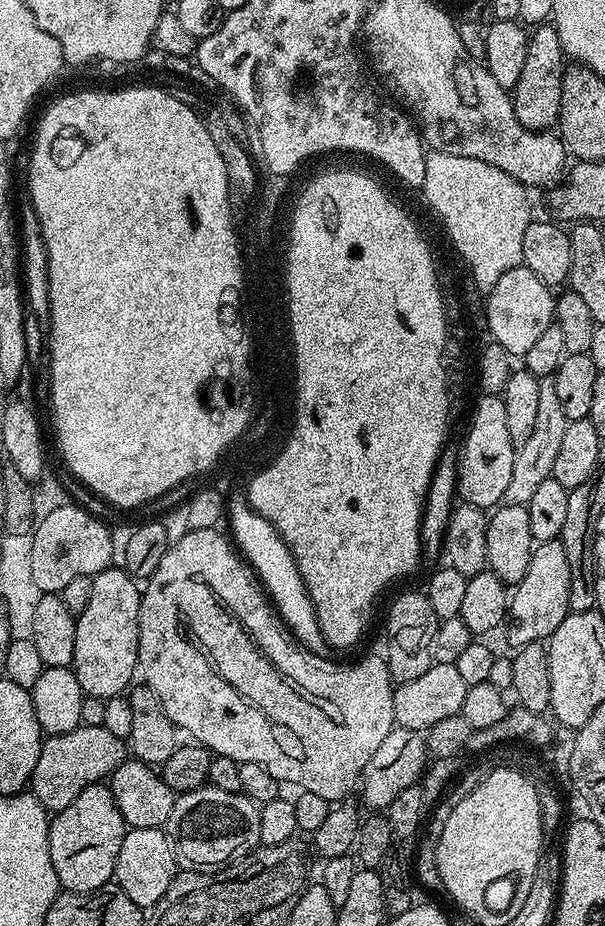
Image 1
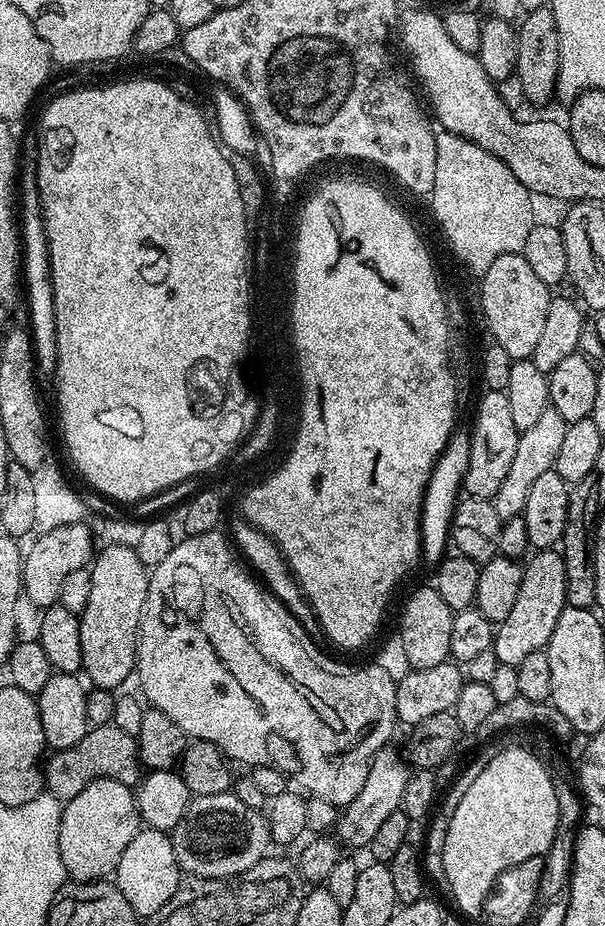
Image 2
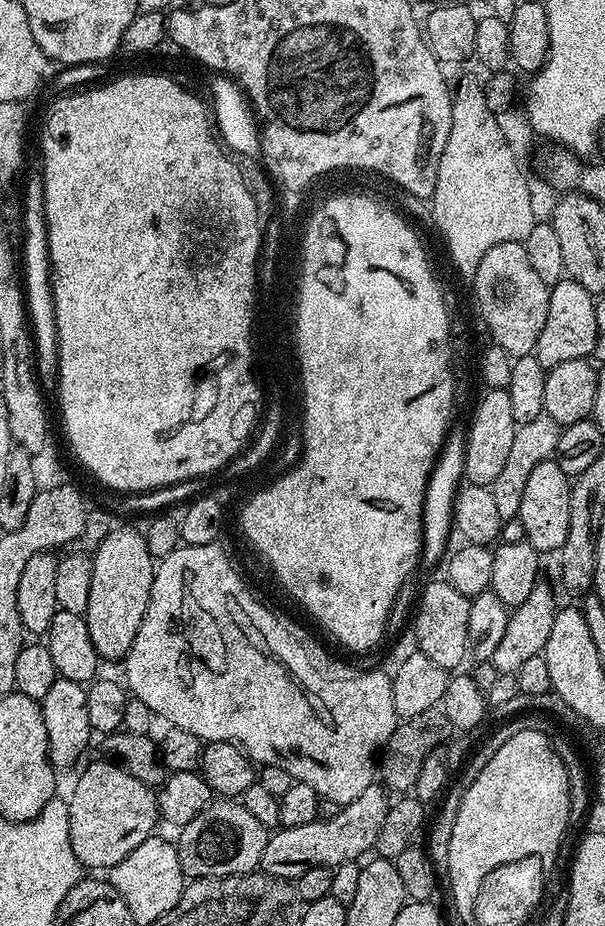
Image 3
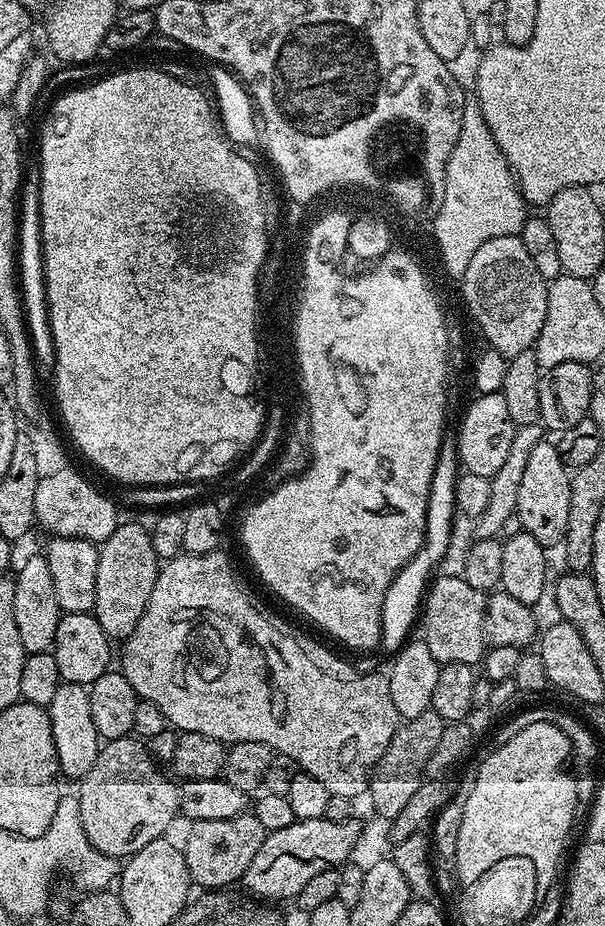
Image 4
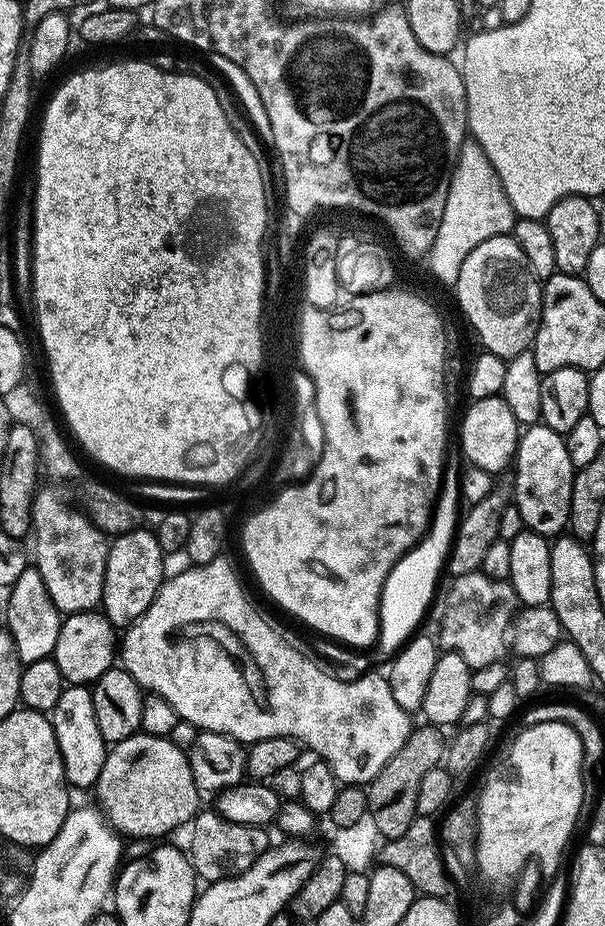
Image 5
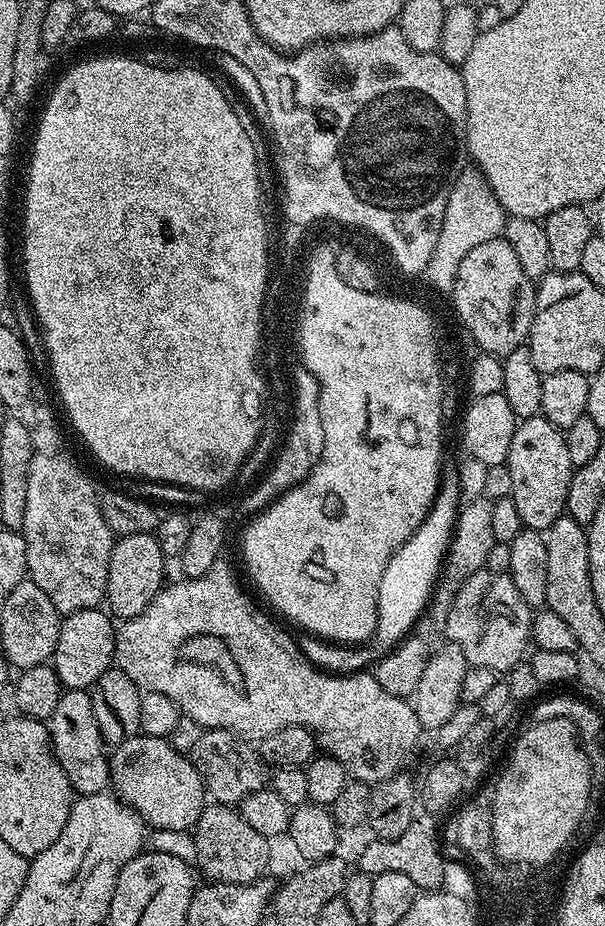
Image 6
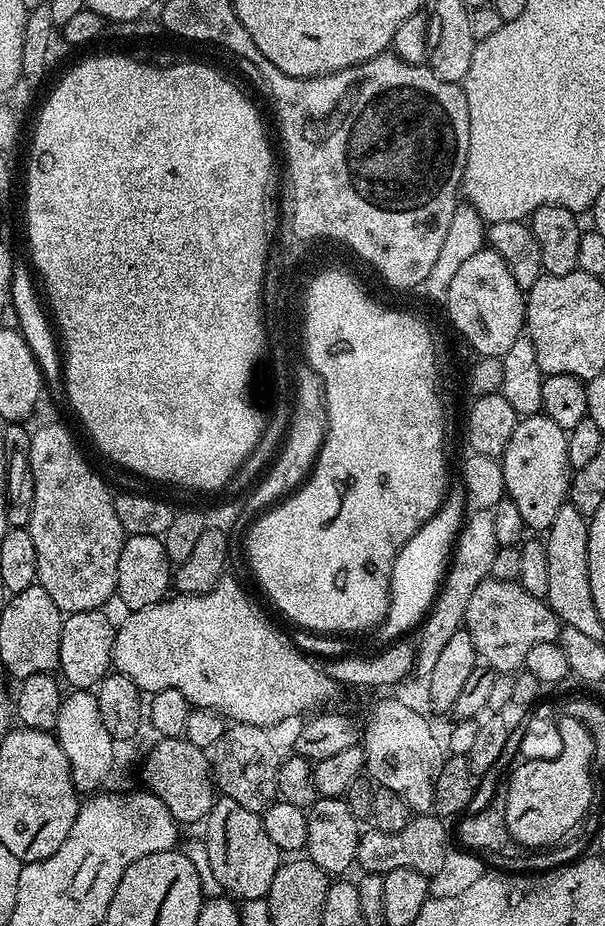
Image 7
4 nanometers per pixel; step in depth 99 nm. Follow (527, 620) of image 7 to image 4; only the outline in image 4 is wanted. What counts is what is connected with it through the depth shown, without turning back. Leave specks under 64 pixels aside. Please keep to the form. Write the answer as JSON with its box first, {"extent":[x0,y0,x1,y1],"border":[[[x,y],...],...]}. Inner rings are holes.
{"extent":[422,575,488,666],"border":[[[463,575],[438,576],[431,581],[422,600],[424,644],[430,646],[430,654],[434,654],[434,658],[442,666],[445,664],[479,665],[486,655],[484,623],[488,596],[482,590],[474,590],[474,586],[470,586],[470,582],[466,582]]]}

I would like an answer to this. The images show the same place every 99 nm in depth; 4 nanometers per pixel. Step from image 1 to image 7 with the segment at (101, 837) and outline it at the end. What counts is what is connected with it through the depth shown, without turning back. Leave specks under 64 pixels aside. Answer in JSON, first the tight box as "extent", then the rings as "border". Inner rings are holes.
{"extent":[140,736,218,826],"border":[[[178,736],[160,738],[155,742],[157,744],[149,750],[148,757],[140,768],[140,776],[144,779],[143,787],[162,798],[172,817],[181,825],[187,826],[195,820],[203,821],[218,799],[212,769],[208,767],[207,751]]]}

